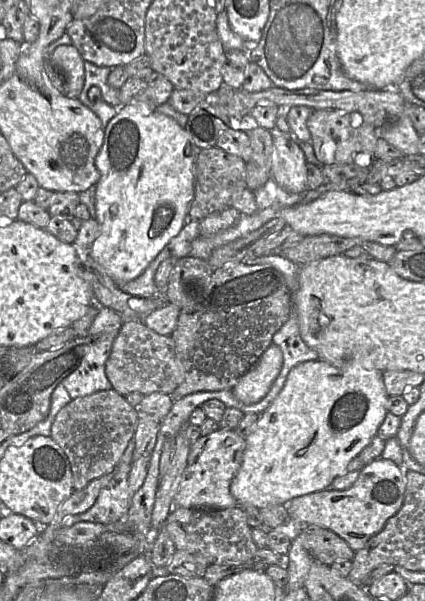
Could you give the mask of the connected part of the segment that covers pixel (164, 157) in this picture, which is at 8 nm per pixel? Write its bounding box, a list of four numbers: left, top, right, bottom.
[89,103,199,284]

